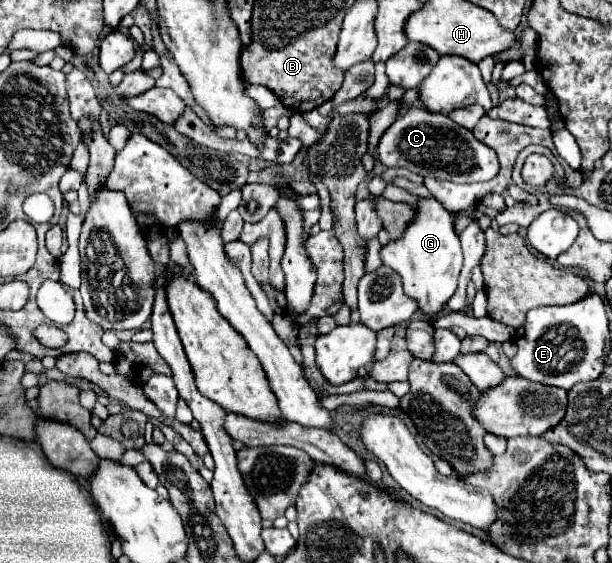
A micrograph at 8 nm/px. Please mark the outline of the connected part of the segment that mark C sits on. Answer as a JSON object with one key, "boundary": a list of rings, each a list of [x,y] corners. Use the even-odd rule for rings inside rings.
{"boundary":[[[411,107],[405,115],[397,117],[397,121],[383,133],[377,145],[377,157],[385,167],[405,167],[421,177],[455,183],[489,181],[499,171],[495,151],[479,143],[469,129],[459,127],[447,115],[429,113],[419,107]]]}

